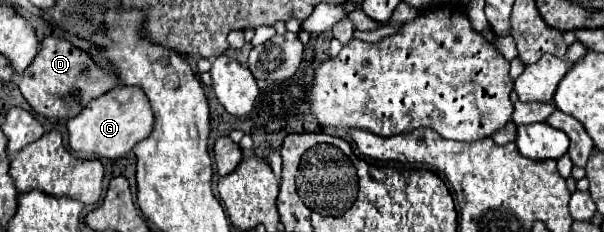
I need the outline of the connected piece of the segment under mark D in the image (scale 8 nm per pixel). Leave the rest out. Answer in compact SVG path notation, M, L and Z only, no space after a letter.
M45 36L41 42L41 50L37 52L33 64L23 72L19 90L29 106L47 118L67 120L77 116L93 98L103 96L105 92L119 86L115 76L101 72L97 64L89 58L87 52L81 52L71 42L59 36Z

